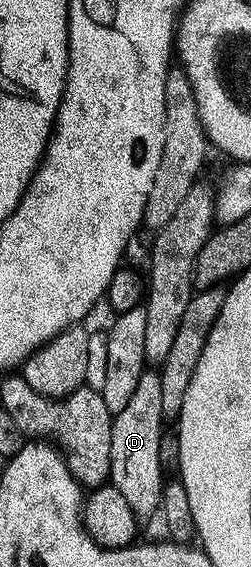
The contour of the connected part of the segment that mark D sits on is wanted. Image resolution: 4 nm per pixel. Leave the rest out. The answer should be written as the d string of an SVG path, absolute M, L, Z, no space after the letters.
M147 371L140 375L140 383L136 383L136 391L132 391L132 399L128 399L128 404L124 407L124 411L113 414L114 422L112 423L112 459L110 460L110 476L109 484L116 487L116 491L120 491L120 495L124 495L124 499L128 499L128 507L132 507L132 511L140 519L146 519L159 512L162 503L162 486L164 484L164 474L160 467L160 439L164 432L164 414L162 412L162 404L160 403L160 372Z

